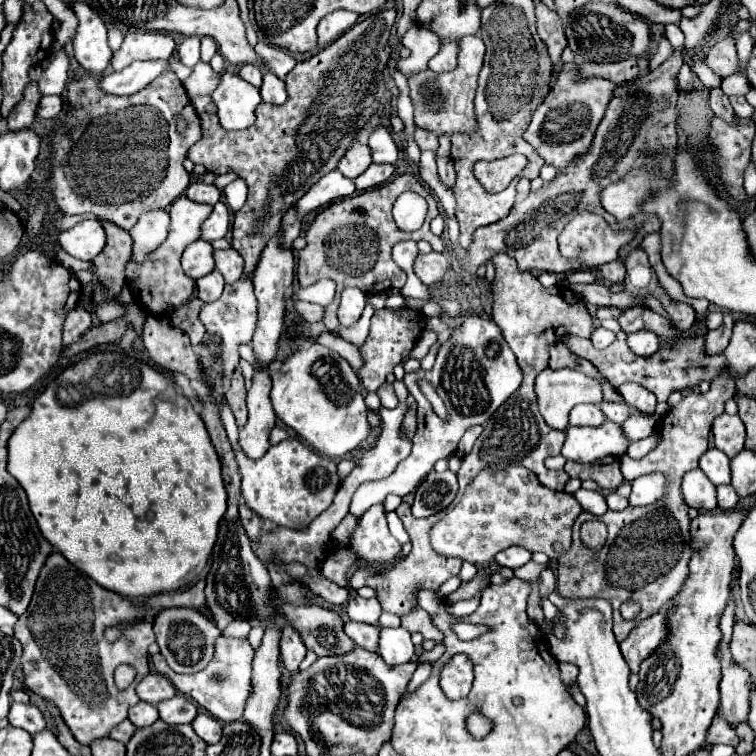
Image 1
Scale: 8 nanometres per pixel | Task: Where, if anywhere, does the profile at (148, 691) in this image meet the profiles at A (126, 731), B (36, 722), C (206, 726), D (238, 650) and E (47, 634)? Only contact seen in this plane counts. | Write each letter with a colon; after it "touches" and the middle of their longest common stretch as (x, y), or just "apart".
A: apart
B: apart
C: apart
D: touches (167, 678)
E: touches (137, 683)

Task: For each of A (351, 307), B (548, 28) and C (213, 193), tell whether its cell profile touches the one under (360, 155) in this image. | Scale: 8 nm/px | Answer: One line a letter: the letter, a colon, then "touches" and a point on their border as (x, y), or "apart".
A: apart
B: apart
C: apart

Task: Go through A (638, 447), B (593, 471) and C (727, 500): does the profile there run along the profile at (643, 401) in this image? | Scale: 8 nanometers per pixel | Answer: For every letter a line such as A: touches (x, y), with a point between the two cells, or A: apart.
A: apart
B: apart
C: apart

